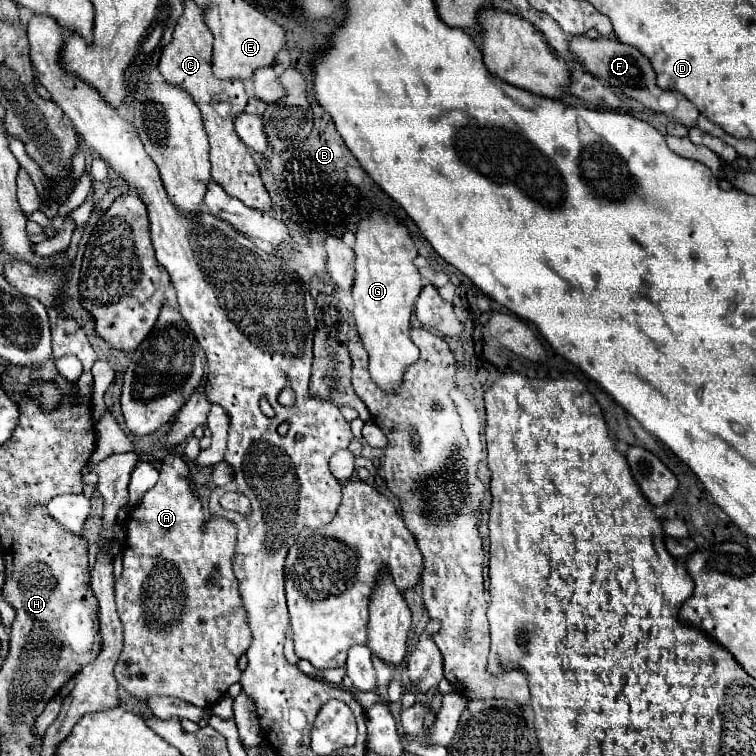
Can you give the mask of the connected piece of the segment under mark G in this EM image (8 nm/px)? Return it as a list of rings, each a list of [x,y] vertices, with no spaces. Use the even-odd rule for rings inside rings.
[[[371,210],[359,220],[355,232],[355,280],[353,280],[353,318],[361,334],[363,346],[369,354],[369,372],[379,388],[395,390],[407,366],[415,364],[419,350],[409,338],[409,318],[413,304],[423,290],[423,278],[413,264],[417,248],[411,240],[407,226],[403,226],[393,214]]]

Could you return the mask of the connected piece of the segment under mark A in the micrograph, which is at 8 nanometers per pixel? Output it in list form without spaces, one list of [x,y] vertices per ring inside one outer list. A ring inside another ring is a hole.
[[[169,454],[163,460],[159,482],[129,514],[123,572],[115,582],[117,612],[125,628],[125,646],[115,666],[115,678],[139,700],[161,694],[209,708],[227,694],[231,684],[241,680],[237,660],[251,644],[251,630],[247,628],[247,614],[231,568],[237,544],[235,524],[221,516],[205,514],[199,498],[191,494],[189,482],[189,464],[181,456]]]

